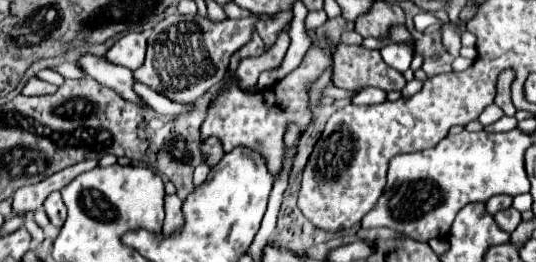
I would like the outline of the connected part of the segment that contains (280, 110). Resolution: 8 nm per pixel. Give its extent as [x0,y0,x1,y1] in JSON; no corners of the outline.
[199,45,333,179]

